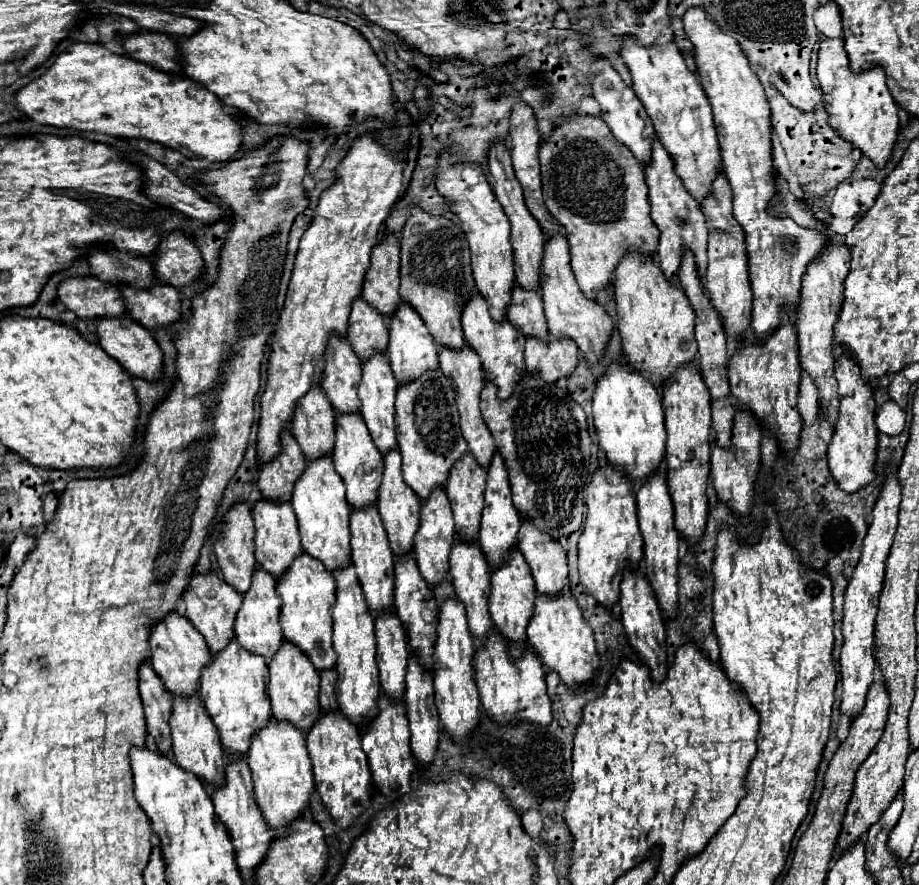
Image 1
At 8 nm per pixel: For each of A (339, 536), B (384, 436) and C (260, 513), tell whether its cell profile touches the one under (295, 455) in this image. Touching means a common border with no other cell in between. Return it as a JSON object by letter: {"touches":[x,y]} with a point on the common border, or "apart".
{"A":{"touches":[297,480]},"B":"apart","C":{"touches":[276,501]}}

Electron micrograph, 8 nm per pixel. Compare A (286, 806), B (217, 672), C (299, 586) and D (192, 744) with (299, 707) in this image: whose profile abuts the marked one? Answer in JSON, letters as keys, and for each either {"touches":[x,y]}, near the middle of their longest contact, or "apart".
{"A":{"touches":[289,724]},"B":{"touches":[267,691]},"C":{"touches":[304,654]},"D":"apart"}

